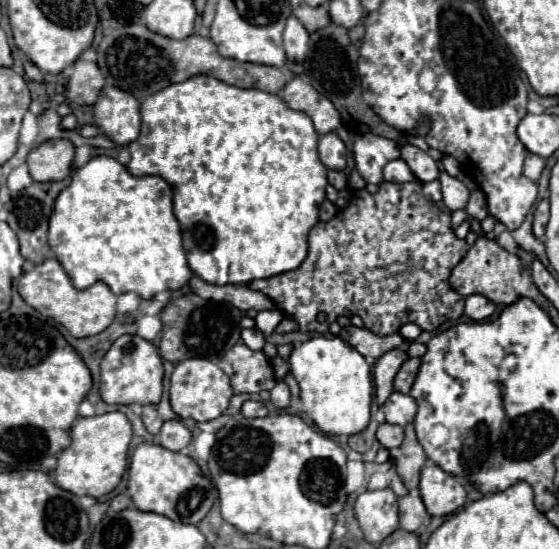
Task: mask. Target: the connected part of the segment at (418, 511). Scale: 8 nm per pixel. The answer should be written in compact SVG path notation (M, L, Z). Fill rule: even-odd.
M405 495L399 499L399 525L401 525L401 529L415 533L421 527L421 521L425 515L427 515L427 511L425 511L421 497Z

